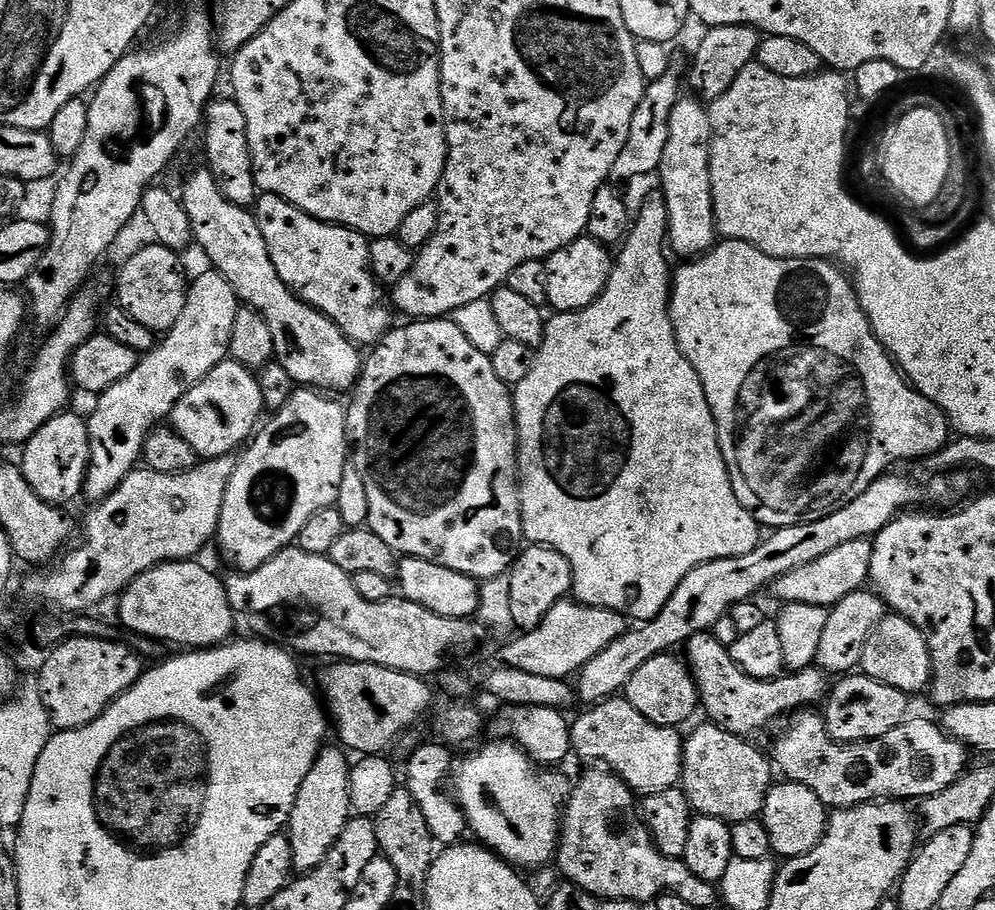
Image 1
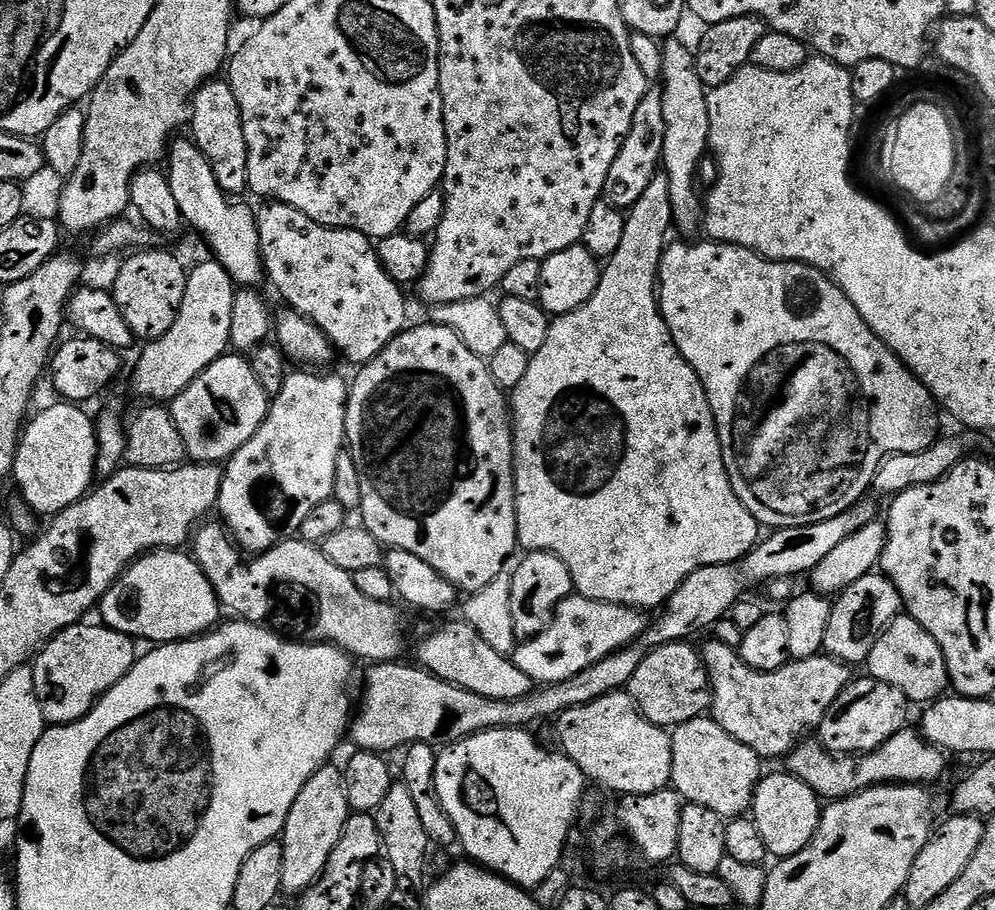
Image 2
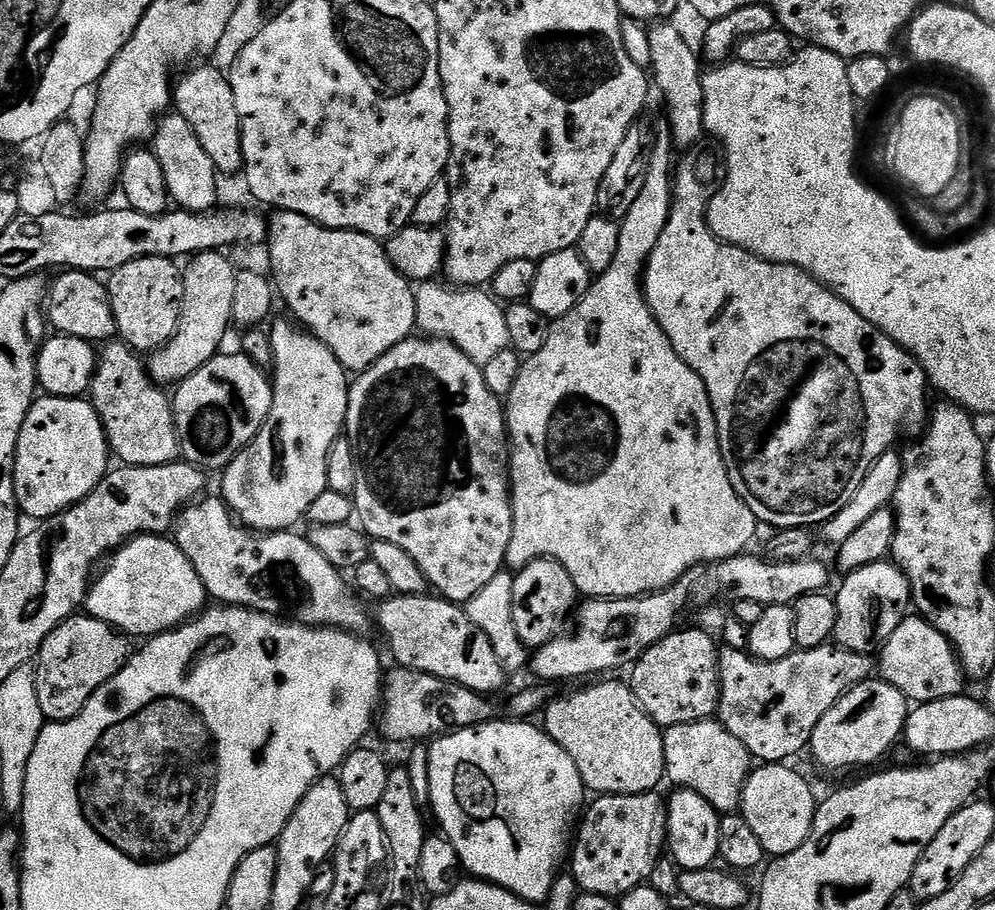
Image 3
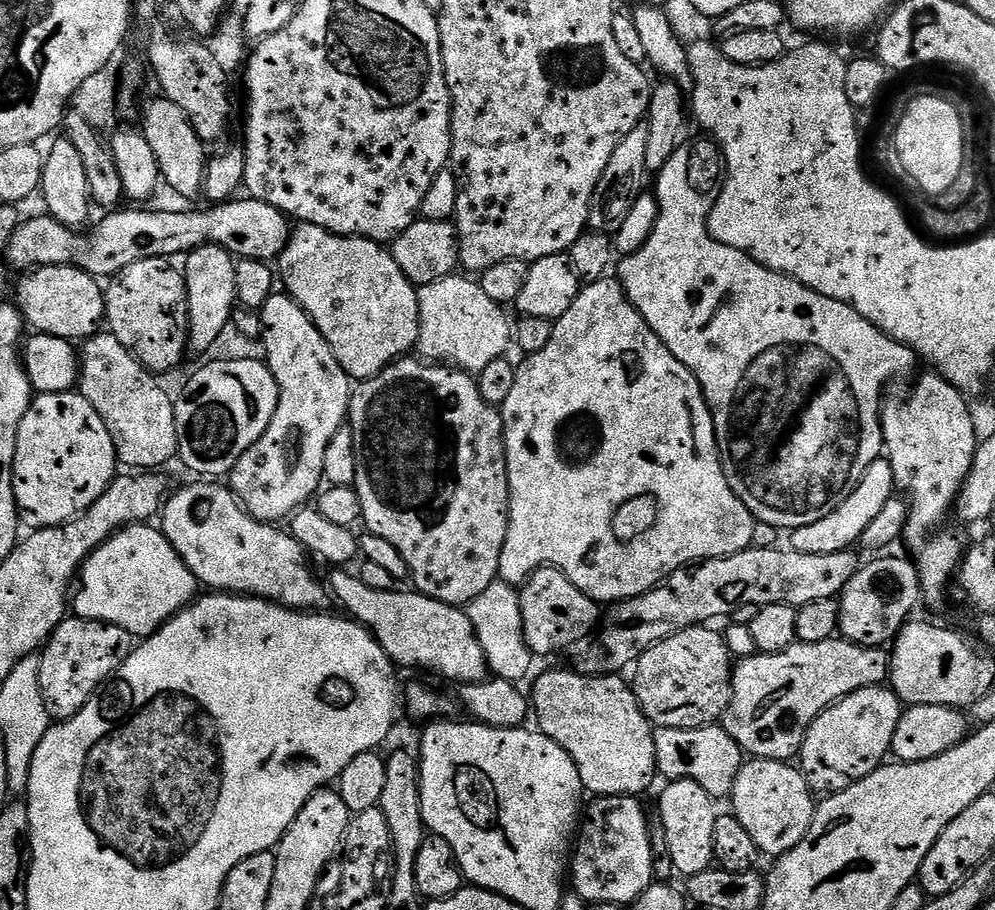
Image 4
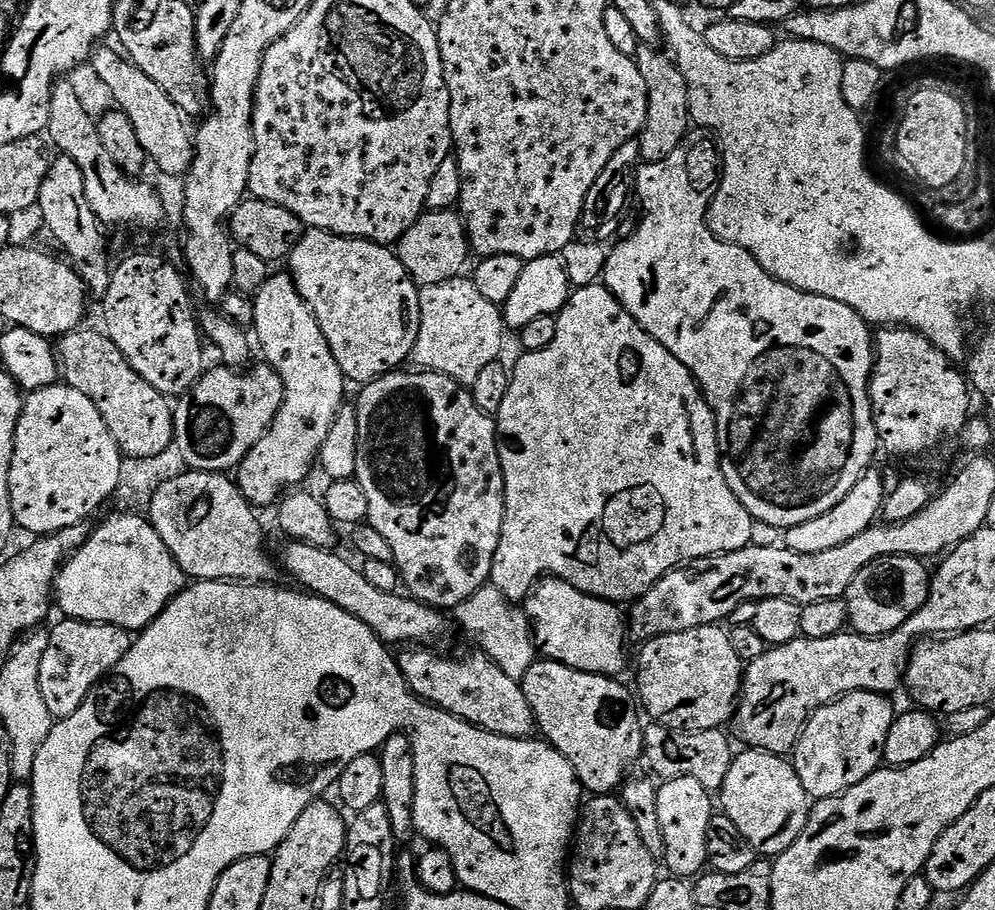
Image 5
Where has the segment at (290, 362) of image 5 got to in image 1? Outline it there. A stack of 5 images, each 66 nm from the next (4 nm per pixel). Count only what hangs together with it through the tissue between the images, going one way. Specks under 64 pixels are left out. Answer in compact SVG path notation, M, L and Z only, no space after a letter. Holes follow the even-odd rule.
M297 387L292 397L271 413L272 421L268 425L265 423L239 453L230 486L226 486L218 533L218 544L220 540L220 548L233 569L252 572L261 568L267 560L274 558L274 554L295 545L302 526L310 522L315 512L335 505L350 449L345 405L331 398L336 399L320 390Z

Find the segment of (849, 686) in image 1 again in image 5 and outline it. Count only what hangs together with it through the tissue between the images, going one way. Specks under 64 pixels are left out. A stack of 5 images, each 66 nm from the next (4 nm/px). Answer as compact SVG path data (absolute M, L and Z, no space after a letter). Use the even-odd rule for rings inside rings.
M852 692L822 706L809 718L794 749L794 767L813 801L842 794L881 767L886 740L898 715L888 700L879 692Z

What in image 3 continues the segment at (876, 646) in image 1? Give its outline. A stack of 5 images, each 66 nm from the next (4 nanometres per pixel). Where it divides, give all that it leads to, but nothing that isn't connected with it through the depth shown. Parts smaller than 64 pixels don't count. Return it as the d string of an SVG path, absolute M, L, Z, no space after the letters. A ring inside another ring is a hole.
M919 614L905 616L904 621L898 626L898 630L894 630L894 634L890 634L890 638L878 653L878 672L886 683L902 690L904 697L916 704L934 702L938 698L959 696L965 691L966 677L964 669L960 666L960 657L956 655L947 638Z

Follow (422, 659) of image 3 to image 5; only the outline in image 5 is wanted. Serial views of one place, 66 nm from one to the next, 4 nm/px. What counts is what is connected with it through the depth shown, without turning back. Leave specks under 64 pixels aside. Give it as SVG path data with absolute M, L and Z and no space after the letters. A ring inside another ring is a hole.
M301 540L285 545L284 568L296 578L301 589L342 606L346 614L354 614L354 618L366 622L366 626L370 626L370 630L374 630L376 637L385 644L432 646L435 645L435 640L443 638L444 631L448 628L448 620L441 609L432 608L421 600L409 598L400 592L378 590L371 582L366 582L363 571L357 565L355 568L350 561L343 560L338 554L339 551L310 546Z

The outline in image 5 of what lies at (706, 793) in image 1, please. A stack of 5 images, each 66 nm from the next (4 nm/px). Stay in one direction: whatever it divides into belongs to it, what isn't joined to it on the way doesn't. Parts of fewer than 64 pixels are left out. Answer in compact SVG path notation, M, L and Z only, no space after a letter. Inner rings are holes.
M655 722L649 723L644 729L646 760L652 763L653 770L657 772L655 775L664 780L685 776L698 778L698 782L710 790L723 789L734 759L732 744L726 733L719 728L705 732L676 732Z

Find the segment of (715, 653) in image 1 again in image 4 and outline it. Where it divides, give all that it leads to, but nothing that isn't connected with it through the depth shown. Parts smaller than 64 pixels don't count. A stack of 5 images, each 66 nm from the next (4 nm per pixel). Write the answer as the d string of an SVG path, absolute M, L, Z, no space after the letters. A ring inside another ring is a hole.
M833 638L826 642L814 642L813 644L794 643L786 650L781 652L761 652L757 655L746 658L745 660L736 660L732 670L732 701L727 712L724 713L722 727L728 731L730 738L734 738L734 742L738 742L741 752L749 757L758 760L782 760L791 761L793 758L799 757L800 747L806 738L808 728L820 717L829 706L835 704L842 696L849 696L863 688L875 688L883 685L890 676L890 656L883 647L879 648L863 648L861 644L855 644L843 638Z

